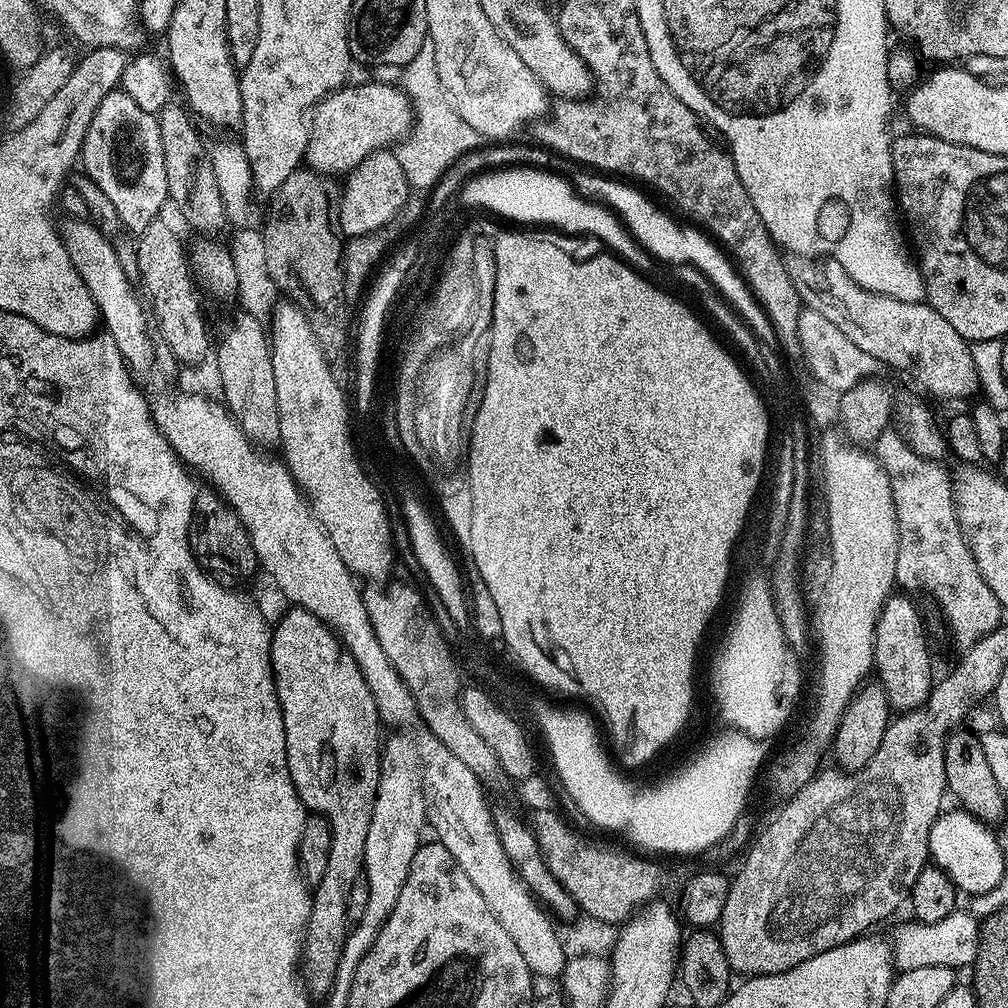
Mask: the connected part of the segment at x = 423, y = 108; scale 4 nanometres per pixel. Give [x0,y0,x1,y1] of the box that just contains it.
[395,42,482,189]

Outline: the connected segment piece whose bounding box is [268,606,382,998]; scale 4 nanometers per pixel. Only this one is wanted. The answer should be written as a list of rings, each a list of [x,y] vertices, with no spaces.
[[[295,606],[289,607],[287,609],[289,612],[281,618],[280,621],[275,621],[274,627],[271,629],[272,634],[272,645],[268,651],[268,658],[272,662],[272,677],[276,683],[276,693],[278,694],[278,702],[280,703],[280,709],[282,710],[282,718],[284,719],[284,729],[286,730],[286,758],[288,759],[288,769],[290,770],[290,778],[294,782],[296,787],[296,793],[298,798],[304,803],[305,809],[309,813],[315,814],[317,816],[324,817],[327,820],[328,825],[332,828],[332,837],[330,838],[330,862],[326,862],[326,874],[322,874],[320,880],[315,881],[314,891],[312,892],[312,909],[310,910],[310,918],[308,919],[308,925],[304,928],[304,946],[302,949],[302,980],[306,985],[307,991],[311,993],[313,997],[323,998],[327,996],[328,991],[332,989],[332,983],[336,977],[336,971],[338,970],[338,958],[342,954],[344,949],[344,939],[348,937],[350,931],[350,921],[348,918],[348,899],[350,898],[350,890],[354,890],[354,886],[361,879],[362,873],[364,871],[364,851],[366,850],[366,830],[370,830],[370,818],[372,817],[372,811],[374,810],[374,802],[376,801],[376,787],[380,781],[380,750],[382,747],[382,735],[380,736],[380,728],[382,729],[382,721],[380,715],[378,714],[378,706],[374,702],[374,694],[370,694],[370,686],[366,686],[366,678],[362,678],[362,670],[358,670],[358,662],[354,662],[354,654],[350,654],[350,650],[344,647],[344,643],[340,641],[340,637],[332,631],[328,625],[323,624],[319,618],[314,614],[307,612],[305,608],[298,608]]]

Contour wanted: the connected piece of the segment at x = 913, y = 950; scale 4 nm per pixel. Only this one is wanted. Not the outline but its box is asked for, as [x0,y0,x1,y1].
[890,910,981,972]

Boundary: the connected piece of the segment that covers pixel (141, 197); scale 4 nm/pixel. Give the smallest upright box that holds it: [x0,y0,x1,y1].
[82,91,169,234]

